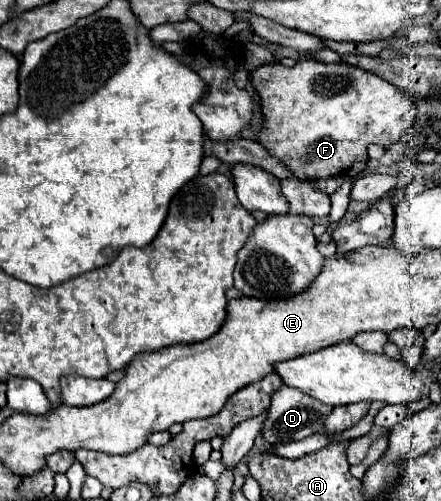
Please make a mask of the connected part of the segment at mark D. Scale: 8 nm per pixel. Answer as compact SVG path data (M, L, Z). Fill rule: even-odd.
M283 386L271 394L271 404L267 408L267 418L263 420L263 426L261 426L261 436L271 446L293 442L293 440L303 440L313 434L313 428L315 430L323 428L323 420L331 414L331 410L333 410L331 406L325 406L313 400L311 396L305 396L297 388Z

